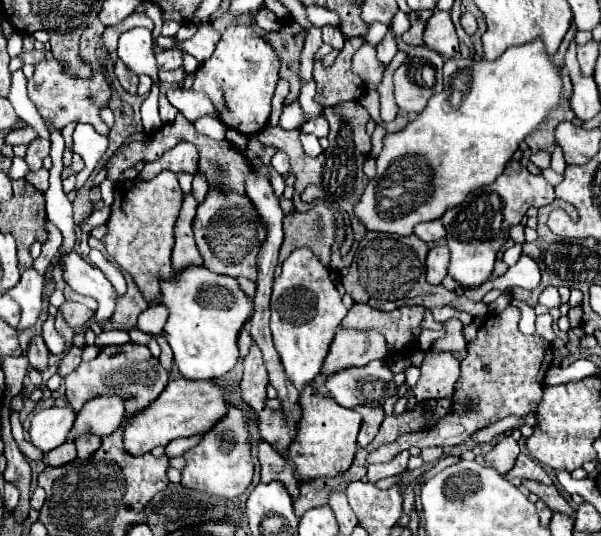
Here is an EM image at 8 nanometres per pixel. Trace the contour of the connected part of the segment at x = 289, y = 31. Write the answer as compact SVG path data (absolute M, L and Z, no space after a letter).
M286 19L278 31L268 31L266 35L262 35L262 39L280 57L280 77L290 81L290 93L285 100L286 103L290 103L298 98L301 90L300 55L306 31L294 19Z

